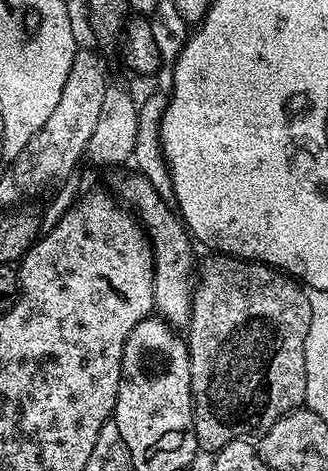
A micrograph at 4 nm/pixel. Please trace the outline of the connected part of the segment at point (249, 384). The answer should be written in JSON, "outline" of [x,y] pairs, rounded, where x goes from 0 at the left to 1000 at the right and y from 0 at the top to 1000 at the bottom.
{"outline":[[[643,541],[631,556],[601,571],[601,594],[582,626],[582,682],[564,692],[564,722],[576,754],[576,788],[582,790],[582,858],[595,896],[595,928],[607,934],[610,955],[665,958],[686,951],[704,936],[762,930],[793,915],[820,909],[845,890],[915,866],[933,854],[930,839],[930,720],[942,703],[948,677],[945,635],[939,616],[909,594],[878,582],[784,554],[747,554],[738,546]]]}

